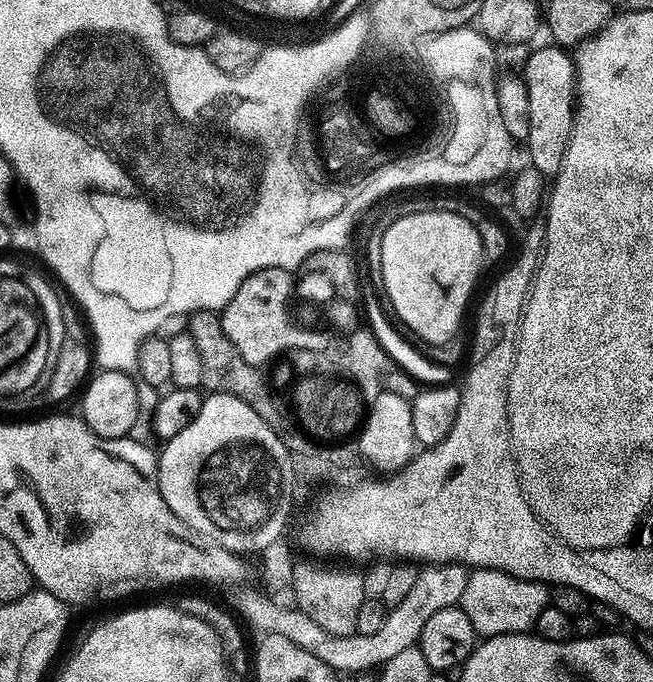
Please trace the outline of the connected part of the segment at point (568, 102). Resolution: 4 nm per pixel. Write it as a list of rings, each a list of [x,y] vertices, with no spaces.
[[[547,46],[532,52],[524,64],[522,79],[530,104],[530,134],[526,141],[531,167],[543,175],[559,173],[572,133],[576,106],[576,66],[573,57],[559,46]]]

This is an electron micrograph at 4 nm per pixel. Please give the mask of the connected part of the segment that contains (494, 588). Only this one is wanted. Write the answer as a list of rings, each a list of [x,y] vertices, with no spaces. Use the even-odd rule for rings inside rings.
[[[478,568],[469,575],[458,606],[466,618],[470,618],[470,626],[474,626],[477,637],[487,638],[531,633],[536,627],[538,614],[542,614],[549,604],[549,589],[537,580],[523,580],[505,572]]]

